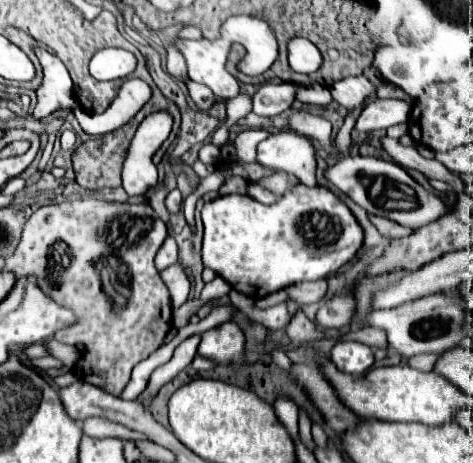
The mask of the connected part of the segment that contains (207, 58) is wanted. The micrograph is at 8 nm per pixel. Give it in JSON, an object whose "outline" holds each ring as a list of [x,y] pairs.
{"outline":[[[179,40],[177,44],[187,60],[189,78],[193,82],[209,86],[225,100],[239,94],[239,82],[225,70],[229,44],[221,40]]]}

